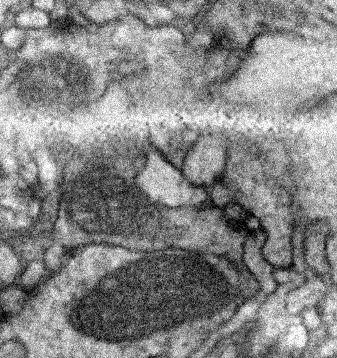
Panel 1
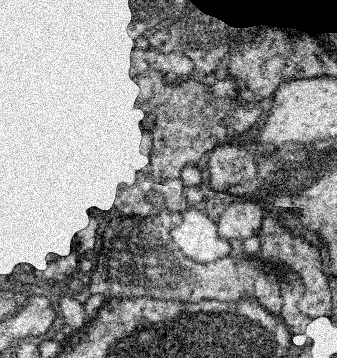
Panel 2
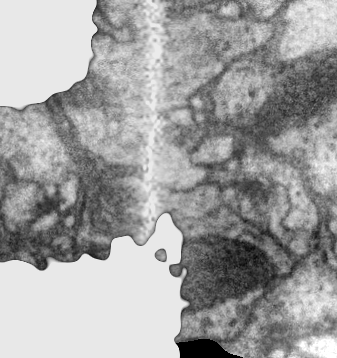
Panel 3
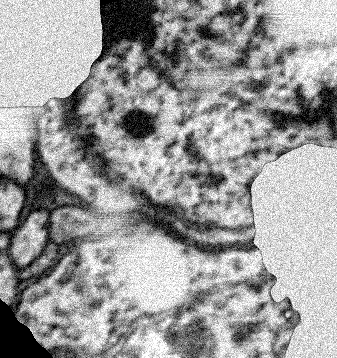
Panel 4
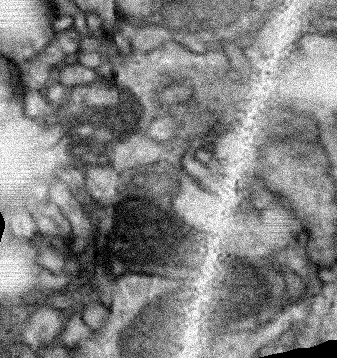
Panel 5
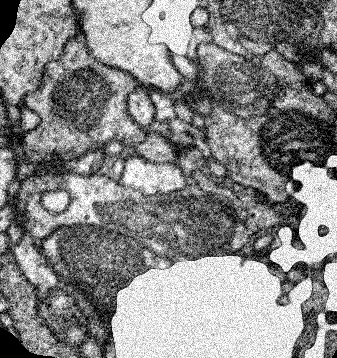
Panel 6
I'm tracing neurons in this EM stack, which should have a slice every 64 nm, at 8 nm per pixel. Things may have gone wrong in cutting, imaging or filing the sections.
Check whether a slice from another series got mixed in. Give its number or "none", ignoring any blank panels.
4

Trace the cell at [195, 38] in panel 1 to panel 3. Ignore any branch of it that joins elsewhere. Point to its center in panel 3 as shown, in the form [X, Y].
[231, 9]

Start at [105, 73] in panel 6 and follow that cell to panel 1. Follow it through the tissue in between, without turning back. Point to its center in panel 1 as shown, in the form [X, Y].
[245, 179]

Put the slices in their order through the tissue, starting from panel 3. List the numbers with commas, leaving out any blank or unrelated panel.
3, 2, 1, 5, 6

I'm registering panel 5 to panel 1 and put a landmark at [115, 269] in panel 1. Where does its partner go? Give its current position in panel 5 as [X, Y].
[154, 297]

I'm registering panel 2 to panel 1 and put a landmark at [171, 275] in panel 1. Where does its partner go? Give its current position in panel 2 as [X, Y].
[209, 328]

